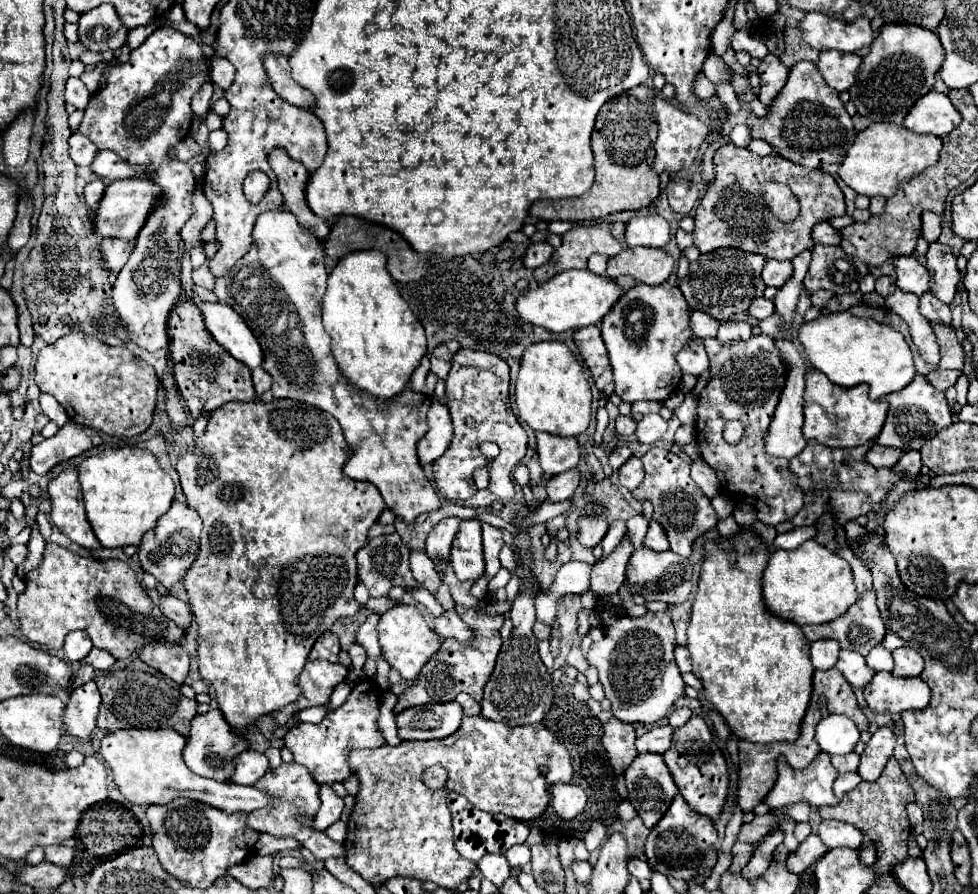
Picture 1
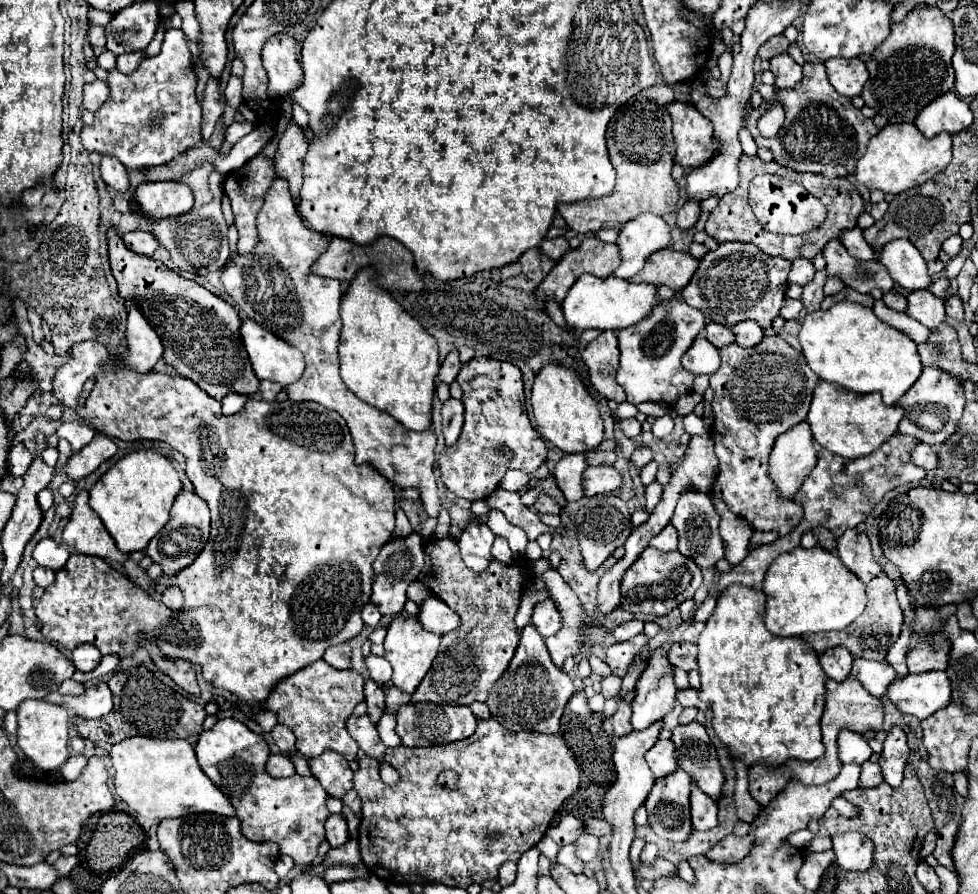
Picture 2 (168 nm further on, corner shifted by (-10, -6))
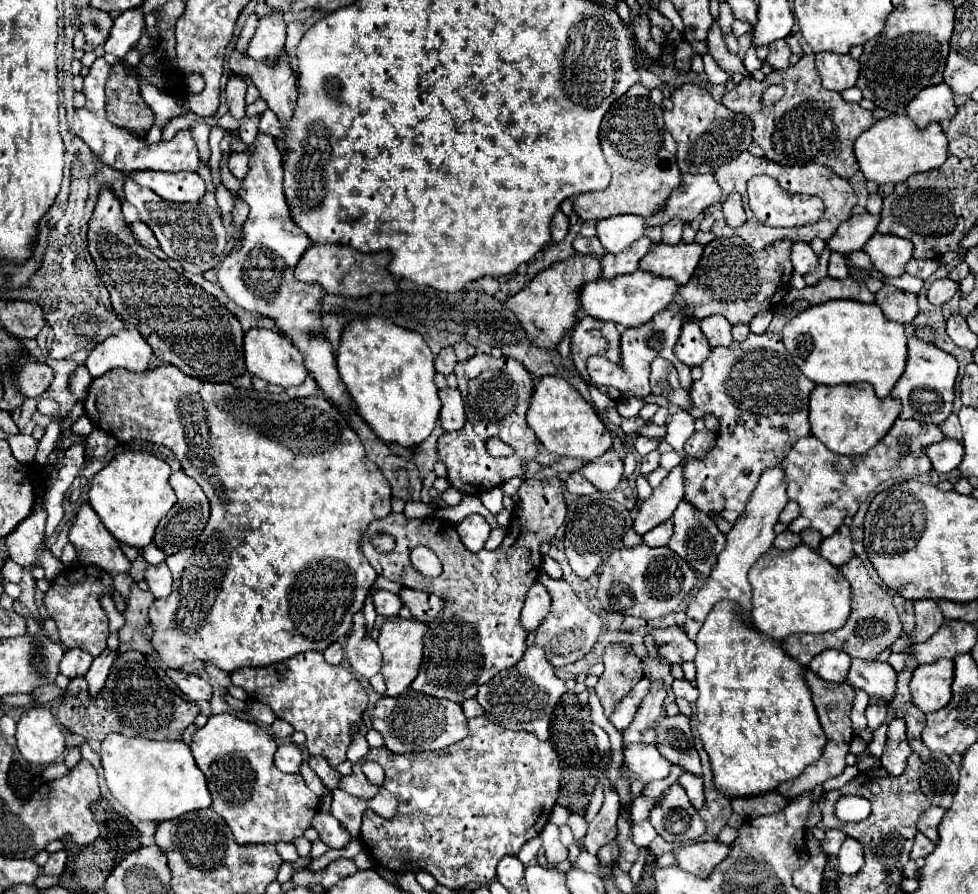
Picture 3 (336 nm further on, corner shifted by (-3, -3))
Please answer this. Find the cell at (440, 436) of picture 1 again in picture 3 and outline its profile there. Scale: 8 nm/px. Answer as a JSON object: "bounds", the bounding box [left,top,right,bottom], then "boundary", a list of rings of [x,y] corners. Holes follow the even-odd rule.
{"bounds":[439,387,465,431],"boundary":[[[445,387],[443,391],[439,391],[439,397],[443,401],[439,419],[445,431],[457,431],[465,425],[465,413],[463,413],[463,399],[459,389],[451,389]]]}

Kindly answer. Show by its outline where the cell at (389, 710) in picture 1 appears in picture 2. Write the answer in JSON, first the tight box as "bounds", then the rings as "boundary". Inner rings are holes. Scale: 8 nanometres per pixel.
{"bounds":[378,712,400,746],"boundary":[[[384,712],[380,722],[378,722],[378,732],[380,738],[386,746],[400,746],[400,738],[396,734],[396,712]]]}

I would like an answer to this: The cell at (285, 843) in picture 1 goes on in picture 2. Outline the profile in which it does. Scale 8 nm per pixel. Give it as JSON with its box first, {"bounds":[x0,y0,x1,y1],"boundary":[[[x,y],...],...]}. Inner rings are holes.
{"bounds":[326,814,348,848],"boundary":[[[332,814],[326,820],[326,840],[332,848],[342,846],[348,840],[348,828],[346,818],[342,814]]]}

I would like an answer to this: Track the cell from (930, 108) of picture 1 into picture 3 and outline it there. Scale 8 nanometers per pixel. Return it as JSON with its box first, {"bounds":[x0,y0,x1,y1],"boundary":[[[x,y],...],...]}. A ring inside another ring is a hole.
{"bounds":[907,83,957,129],"boundary":[[[947,83],[931,85],[931,89],[923,89],[911,105],[907,105],[907,115],[915,121],[919,129],[929,125],[931,121],[951,119],[957,113],[953,103],[953,91]]]}

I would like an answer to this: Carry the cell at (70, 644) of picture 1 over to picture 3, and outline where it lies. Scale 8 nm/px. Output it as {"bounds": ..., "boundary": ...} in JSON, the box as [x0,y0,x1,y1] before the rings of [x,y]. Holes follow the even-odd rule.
{"bounds":[59,649,93,679],"boundary":[[[71,649],[65,653],[65,657],[61,659],[59,671],[61,675],[65,675],[67,679],[75,679],[75,677],[85,677],[85,673],[91,667],[93,657],[89,653],[83,653],[81,649]]]}

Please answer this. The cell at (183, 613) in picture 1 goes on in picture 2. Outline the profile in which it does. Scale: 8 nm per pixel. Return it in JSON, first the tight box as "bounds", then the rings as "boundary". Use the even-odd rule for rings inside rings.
{"bounds":[162,584,184,610],"boundary":[[[170,584],[170,586],[164,590],[164,594],[162,594],[162,602],[164,602],[170,610],[182,610],[182,606],[184,606],[184,596],[182,596],[180,588],[176,588],[176,586]]]}

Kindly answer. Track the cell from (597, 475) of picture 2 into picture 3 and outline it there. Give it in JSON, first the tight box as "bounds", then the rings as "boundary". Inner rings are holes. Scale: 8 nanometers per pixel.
{"bounds":[579,451,623,491],"boundary":[[[607,451],[599,461],[593,461],[591,465],[585,465],[579,469],[579,473],[597,485],[599,491],[613,491],[623,475],[623,459],[617,451]]]}

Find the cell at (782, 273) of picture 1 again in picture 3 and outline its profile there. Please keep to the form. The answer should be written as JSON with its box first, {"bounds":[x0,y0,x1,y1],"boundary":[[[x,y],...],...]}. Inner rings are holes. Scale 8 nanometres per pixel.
{"bounds":[791,243,819,275],"boundary":[[[793,243],[793,253],[791,253],[791,261],[793,261],[793,267],[795,267],[795,273],[801,273],[801,275],[807,275],[807,273],[813,273],[819,265],[819,255],[815,255],[815,251],[811,249],[809,243]]]}

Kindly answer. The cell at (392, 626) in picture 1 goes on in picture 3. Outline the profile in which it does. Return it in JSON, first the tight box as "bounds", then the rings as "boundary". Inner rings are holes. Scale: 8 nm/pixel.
{"bounds":[379,617,425,695],"boundary":[[[393,617],[383,623],[381,635],[379,635],[379,649],[383,653],[383,665],[381,665],[381,675],[385,677],[387,685],[387,695],[399,695],[417,677],[417,669],[421,665],[421,653],[423,653],[423,633],[425,633],[425,623],[417,619],[401,619]]]}

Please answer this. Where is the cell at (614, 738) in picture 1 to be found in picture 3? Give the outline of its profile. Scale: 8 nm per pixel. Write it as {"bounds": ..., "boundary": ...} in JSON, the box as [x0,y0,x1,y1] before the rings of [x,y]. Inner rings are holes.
{"bounds":[595,643,643,717],"boundary":[[[609,643],[603,653],[605,671],[595,685],[595,693],[609,717],[619,699],[623,699],[637,681],[643,679],[643,663],[629,643]]]}

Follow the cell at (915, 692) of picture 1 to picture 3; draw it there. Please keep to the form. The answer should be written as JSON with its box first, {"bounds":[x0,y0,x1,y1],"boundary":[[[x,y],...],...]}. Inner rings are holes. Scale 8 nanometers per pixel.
{"bounds":[909,659,955,713],"boundary":[[[939,659],[927,665],[919,665],[909,685],[915,707],[925,713],[943,709],[951,701],[953,677],[955,677],[953,659]]]}

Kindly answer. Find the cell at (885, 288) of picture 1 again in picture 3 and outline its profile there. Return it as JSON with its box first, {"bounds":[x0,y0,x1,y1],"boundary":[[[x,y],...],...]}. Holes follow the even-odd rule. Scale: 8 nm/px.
{"bounds":[875,285,919,325],"boundary":[[[885,285],[877,293],[875,303],[881,307],[881,311],[885,313],[885,317],[889,317],[891,321],[903,323],[903,325],[911,325],[913,319],[919,313],[917,293],[901,291],[901,289],[893,287],[893,285]]]}

